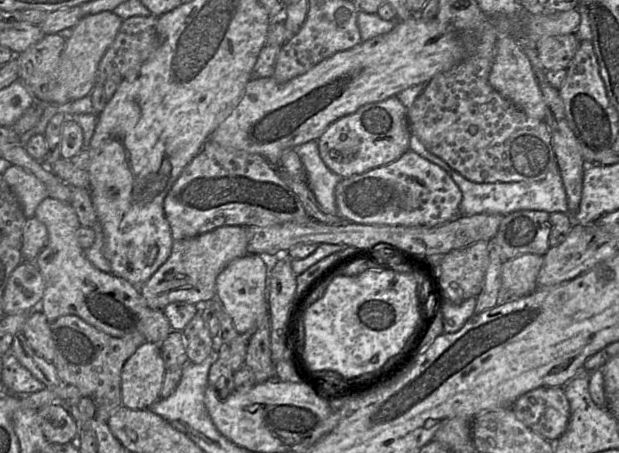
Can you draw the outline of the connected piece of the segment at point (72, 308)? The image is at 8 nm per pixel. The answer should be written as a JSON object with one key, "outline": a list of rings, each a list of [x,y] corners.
{"outline":[[[47,197],[36,208],[34,217],[45,224],[48,232],[48,240],[34,262],[41,271],[45,283],[44,295],[39,308],[50,323],[61,316],[76,315],[113,337],[121,338],[130,334],[141,334],[146,342],[158,345],[169,335],[172,328],[164,312],[150,308],[141,295],[139,287],[112,273],[97,269],[86,258],[85,250],[79,245],[77,239],[77,231],[81,225],[71,203]]]}

